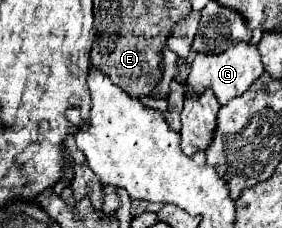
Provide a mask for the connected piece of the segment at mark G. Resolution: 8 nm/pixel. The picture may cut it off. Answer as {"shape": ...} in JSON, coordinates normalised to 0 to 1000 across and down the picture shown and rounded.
{"shape":[[[844,184],[844,202],[816,202],[816,219],[766,237],[766,246],[730,246],[730,237],[695,237],[674,325],[667,325],[667,404],[681,412],[716,412],[723,395],[752,395],[773,430],[773,447],[794,465],[809,439],[865,412],[901,351],[936,316],[922,246],[915,246],[915,211],[872,184]]]}

